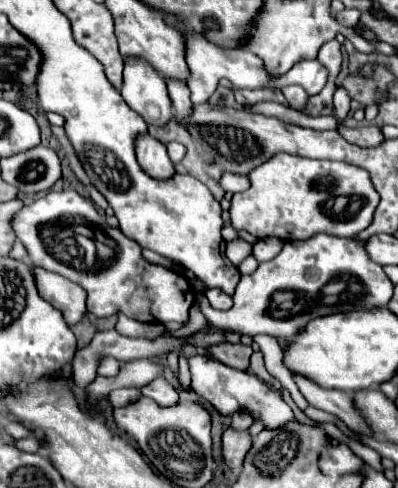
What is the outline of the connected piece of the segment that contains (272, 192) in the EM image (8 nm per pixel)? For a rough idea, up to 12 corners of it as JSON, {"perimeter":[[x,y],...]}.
{"perimeter":[[279,152],[233,194],[235,230],[353,238],[379,194],[347,162]]}

